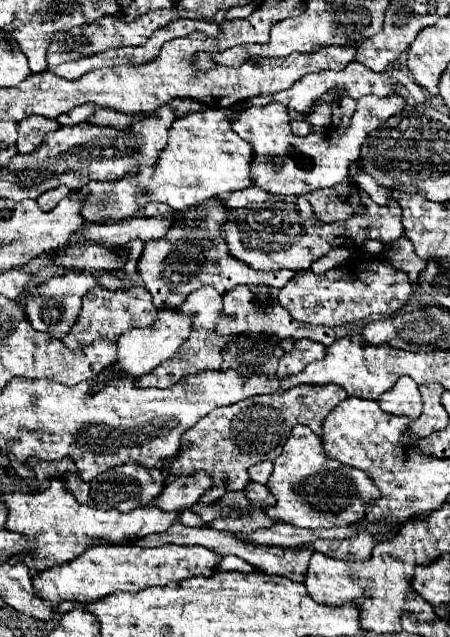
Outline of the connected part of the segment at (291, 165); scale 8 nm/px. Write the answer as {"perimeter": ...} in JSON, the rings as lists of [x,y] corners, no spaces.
{"perimeter":[[[392,93],[390,97],[384,99],[364,95],[362,99],[358,99],[358,107],[356,113],[352,115],[350,127],[342,133],[328,131],[328,135],[334,135],[336,139],[326,139],[326,131],[310,133],[308,137],[292,135],[288,109],[280,103],[270,103],[266,107],[250,107],[250,109],[228,107],[224,111],[232,125],[232,131],[236,131],[254,151],[250,163],[250,175],[254,187],[270,195],[306,195],[310,191],[342,183],[348,177],[348,165],[352,161],[358,161],[360,145],[364,143],[368,133],[372,133],[372,129],[382,125],[388,117],[402,111],[404,107],[406,99],[400,93]]]}

